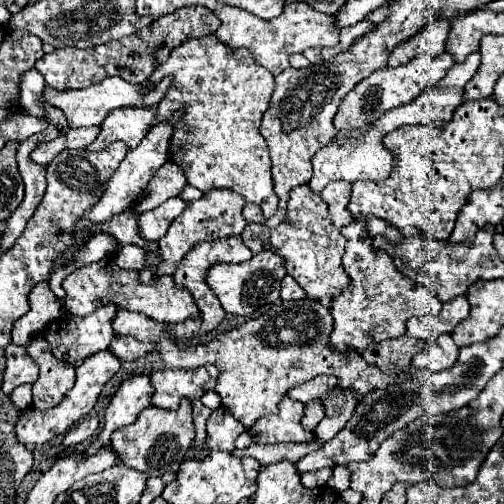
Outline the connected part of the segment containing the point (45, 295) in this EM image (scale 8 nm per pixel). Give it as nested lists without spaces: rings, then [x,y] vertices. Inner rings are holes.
[[[42,280],[40,286],[34,286],[34,290],[30,290],[28,302],[30,302],[28,314],[14,322],[12,336],[16,344],[28,342],[36,330],[42,330],[48,322],[56,320],[62,310],[62,302],[56,300],[56,296],[50,292],[48,280]]]

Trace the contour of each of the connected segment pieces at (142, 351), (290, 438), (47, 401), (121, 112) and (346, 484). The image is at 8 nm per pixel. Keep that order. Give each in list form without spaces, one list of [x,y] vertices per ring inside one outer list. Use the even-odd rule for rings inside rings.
[[[116,336],[110,344],[110,352],[126,362],[134,362],[144,358],[146,354],[154,352],[156,342],[136,342],[136,338],[128,338],[128,336]]]
[[[284,398],[276,416],[260,418],[248,434],[256,444],[278,444],[278,442],[312,442],[314,434],[306,432],[300,424],[304,416],[304,404]]]
[[[32,338],[28,354],[40,368],[40,378],[34,382],[34,408],[50,410],[62,402],[66,392],[76,382],[74,366],[54,358],[44,338]]]
[[[118,108],[112,110],[102,122],[102,130],[98,138],[88,146],[92,150],[102,150],[114,140],[126,142],[130,148],[136,148],[138,142],[150,130],[150,122],[156,116],[154,108]]]
[[[334,466],[332,478],[328,480],[328,488],[336,492],[344,492],[350,488],[350,468],[348,466]]]

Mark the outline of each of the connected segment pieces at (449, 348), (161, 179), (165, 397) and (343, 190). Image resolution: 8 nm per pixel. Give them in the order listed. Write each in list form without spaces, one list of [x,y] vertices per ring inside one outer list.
[[[442,334],[442,338],[438,338],[434,344],[426,346],[424,352],[426,352],[426,354],[422,354],[422,360],[426,360],[424,368],[430,372],[440,372],[440,370],[454,366],[456,358],[458,358],[458,346],[454,344],[450,334]]]
[[[166,162],[156,174],[154,178],[148,182],[146,190],[140,194],[136,206],[132,208],[136,214],[154,210],[156,206],[160,206],[162,202],[166,202],[168,198],[174,198],[180,194],[180,190],[186,186],[186,178],[182,174],[182,170],[178,170],[178,166],[174,166],[174,162]]]
[[[208,364],[196,370],[170,368],[152,374],[152,406],[164,410],[176,410],[182,398],[198,400],[202,394],[214,388],[218,378],[218,368]]]
[[[338,180],[338,182],[330,182],[320,194],[328,204],[328,210],[330,210],[334,226],[338,226],[338,228],[344,228],[350,222],[354,222],[354,216],[348,210],[350,190],[352,190],[352,184]]]

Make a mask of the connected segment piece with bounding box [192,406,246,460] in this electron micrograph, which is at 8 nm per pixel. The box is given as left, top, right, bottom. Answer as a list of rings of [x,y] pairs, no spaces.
[[[226,406],[216,408],[208,422],[206,422],[206,442],[202,444],[202,452],[198,456],[192,456],[196,460],[202,460],[208,456],[212,450],[224,450],[232,452],[234,450],[234,440],[244,432],[246,428],[226,410]]]

